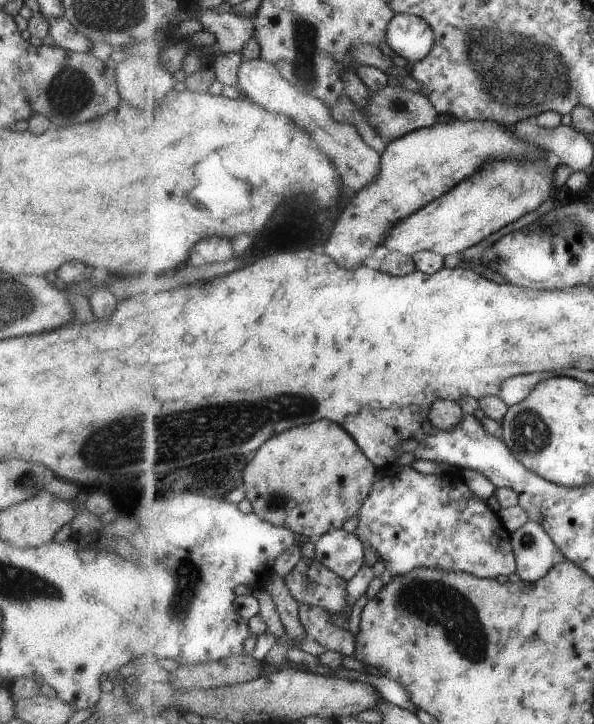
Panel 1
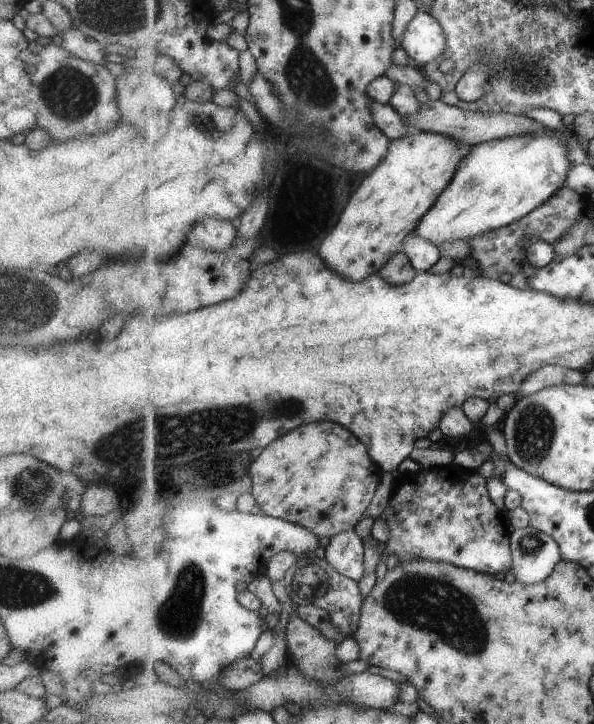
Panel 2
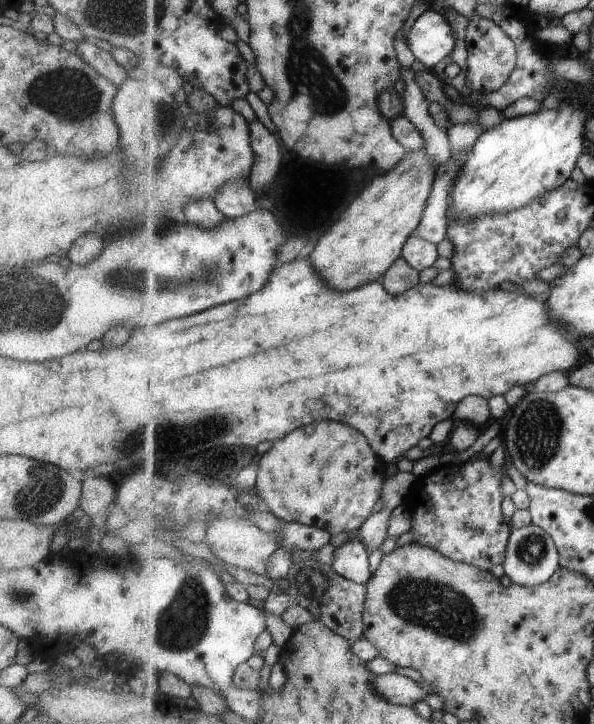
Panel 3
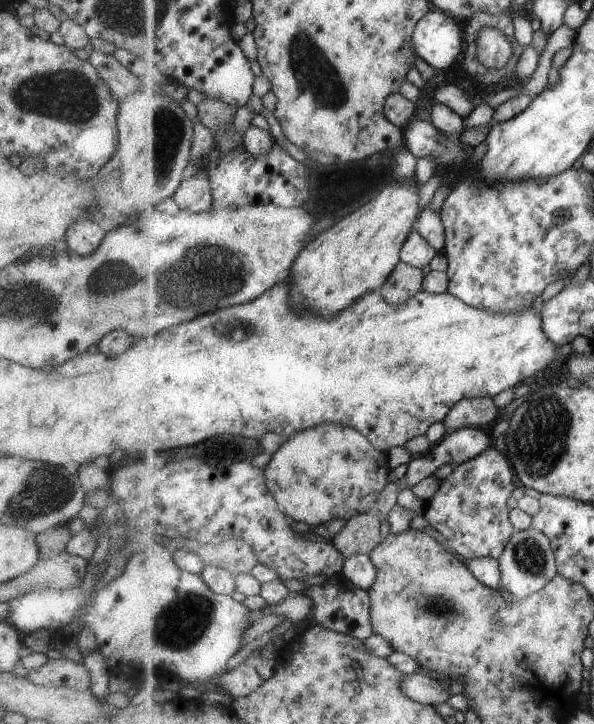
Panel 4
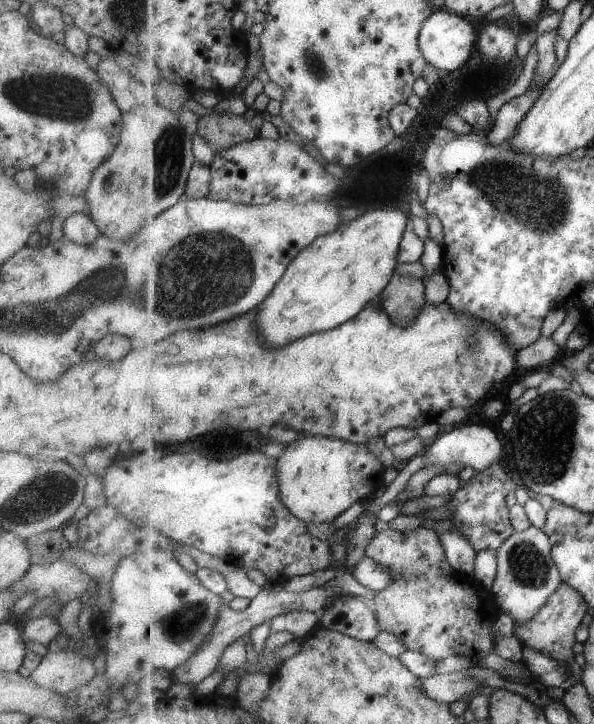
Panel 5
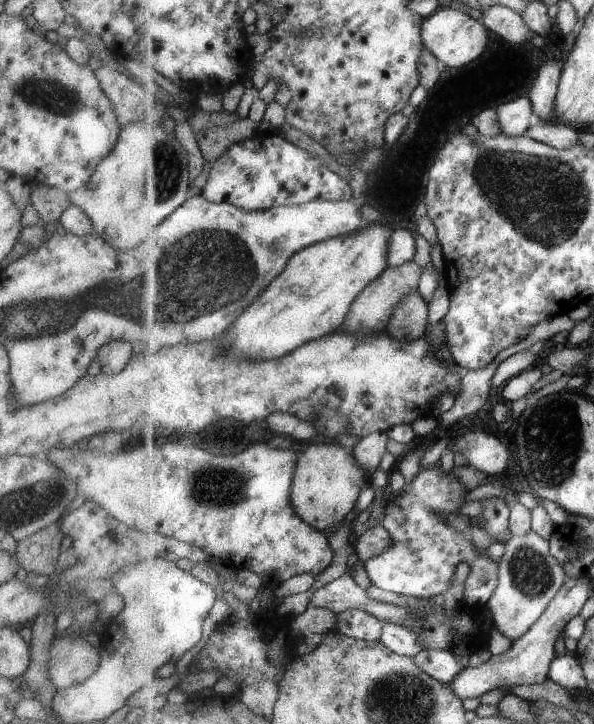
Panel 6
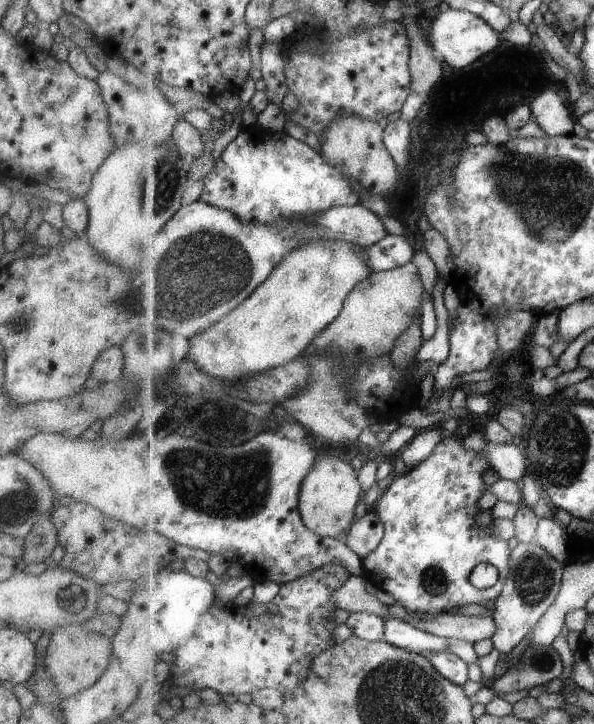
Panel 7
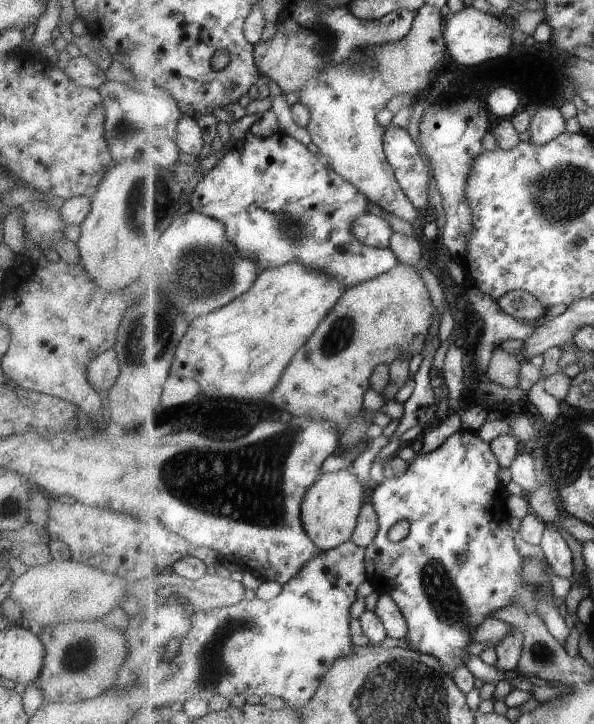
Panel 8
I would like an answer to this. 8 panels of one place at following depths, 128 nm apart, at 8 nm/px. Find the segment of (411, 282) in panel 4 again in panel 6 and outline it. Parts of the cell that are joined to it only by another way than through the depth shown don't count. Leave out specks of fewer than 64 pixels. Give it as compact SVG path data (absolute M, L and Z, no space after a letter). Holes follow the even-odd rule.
M411 292L401 300L393 312L386 332L391 338L415 342L425 336L428 325L429 306L421 292Z

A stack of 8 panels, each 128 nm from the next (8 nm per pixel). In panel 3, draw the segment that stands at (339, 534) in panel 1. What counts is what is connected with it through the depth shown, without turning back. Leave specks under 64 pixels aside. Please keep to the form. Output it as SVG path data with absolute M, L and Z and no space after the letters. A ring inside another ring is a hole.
M351 538L335 550L335 562L332 567L346 579L366 584L373 575L369 568L369 553L362 540Z

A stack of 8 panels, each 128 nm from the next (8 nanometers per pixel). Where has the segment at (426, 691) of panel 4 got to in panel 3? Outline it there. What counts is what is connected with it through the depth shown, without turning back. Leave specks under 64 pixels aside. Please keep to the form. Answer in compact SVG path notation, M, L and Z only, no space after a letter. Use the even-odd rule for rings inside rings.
M387 673L375 678L375 690L379 696L389 700L391 704L414 707L427 695L424 683L417 683L407 676Z

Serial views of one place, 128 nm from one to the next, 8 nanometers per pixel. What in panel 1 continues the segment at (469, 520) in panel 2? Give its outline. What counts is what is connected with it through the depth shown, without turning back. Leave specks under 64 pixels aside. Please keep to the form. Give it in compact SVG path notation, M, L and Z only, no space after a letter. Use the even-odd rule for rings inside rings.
M398 463L378 469L373 490L357 515L359 523L354 533L363 544L369 544L376 550L378 558L383 560L393 577L413 572L415 568L440 568L491 579L518 572L512 533L503 524L498 512L489 508L487 500L471 492L459 471L441 475L423 474L411 465L401 466Z

